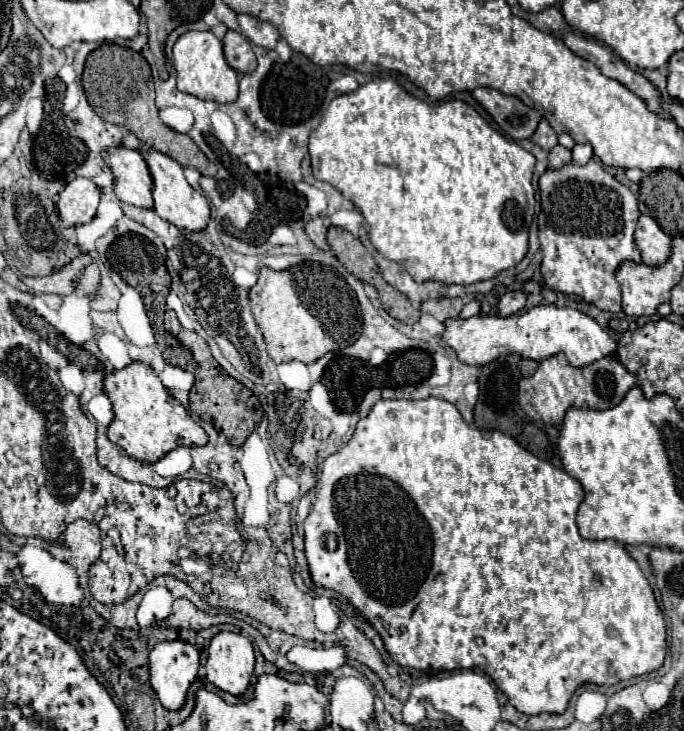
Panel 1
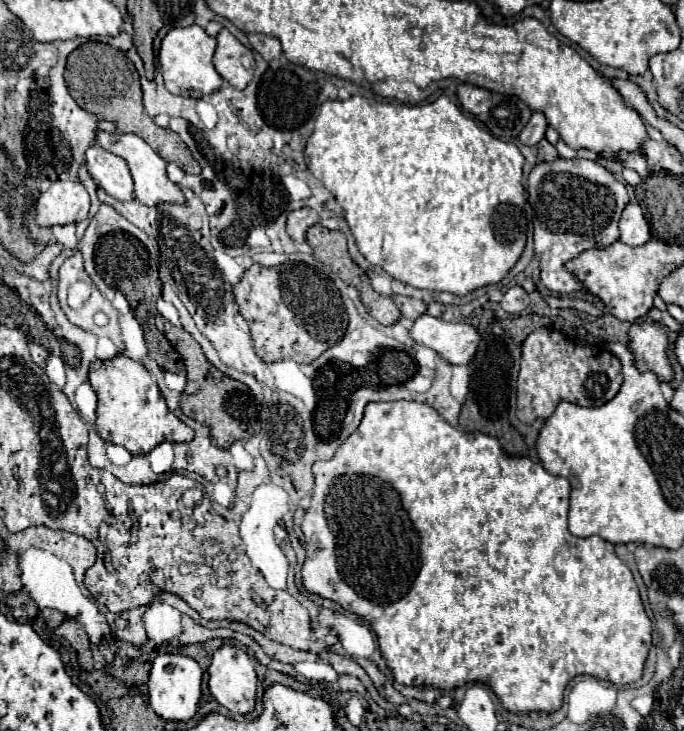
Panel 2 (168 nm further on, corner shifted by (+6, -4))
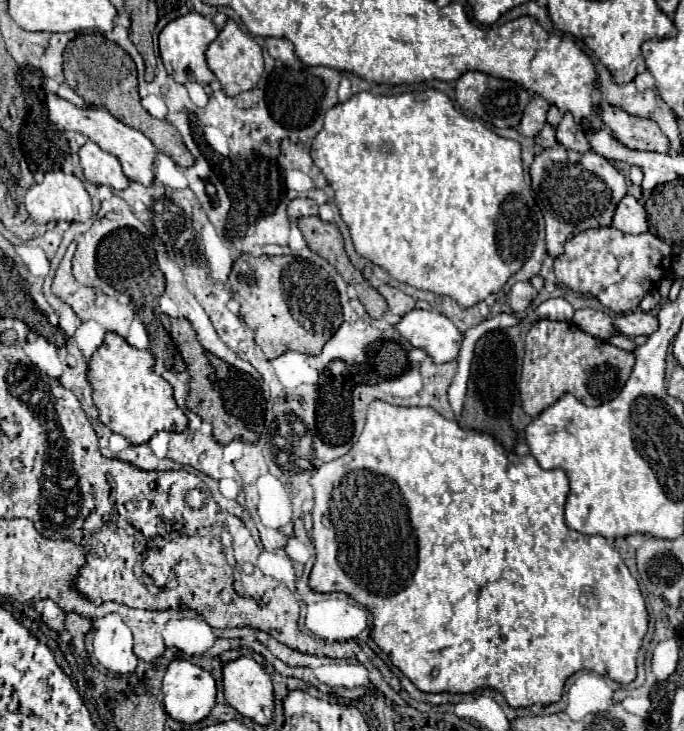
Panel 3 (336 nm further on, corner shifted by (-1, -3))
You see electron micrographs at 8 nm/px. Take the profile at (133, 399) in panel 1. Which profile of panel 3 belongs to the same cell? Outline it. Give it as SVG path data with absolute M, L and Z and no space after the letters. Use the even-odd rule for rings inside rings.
M110 332L90 358L88 368L94 406L100 412L100 422L112 432L124 436L132 444L144 444L162 430L184 432L188 428L188 418L178 408L172 396L172 386L154 372L154 356L148 350L138 350L118 334Z

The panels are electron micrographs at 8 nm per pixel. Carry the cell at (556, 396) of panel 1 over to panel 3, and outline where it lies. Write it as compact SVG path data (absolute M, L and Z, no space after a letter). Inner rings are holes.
M538 320L526 336L526 356L520 376L520 400L528 416L538 416L562 394L574 394L586 406L600 406L618 396L634 366L634 356L606 340L580 332L572 322Z

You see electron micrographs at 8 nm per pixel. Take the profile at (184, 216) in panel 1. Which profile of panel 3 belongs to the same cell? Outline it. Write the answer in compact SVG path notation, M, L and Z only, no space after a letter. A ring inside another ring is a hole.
M48 96L46 104L48 104L48 118L58 128L78 130L84 136L88 136L92 142L96 142L104 152L114 154L122 162L122 170L128 176L128 180L134 180L134 182L138 182L142 186L152 186L154 184L154 164L156 164L158 150L140 130L134 130L134 128L122 124L120 120L116 120L104 108L94 106L94 110L80 110L74 104L70 104L70 102L66 102L66 100L58 98L58 96Z

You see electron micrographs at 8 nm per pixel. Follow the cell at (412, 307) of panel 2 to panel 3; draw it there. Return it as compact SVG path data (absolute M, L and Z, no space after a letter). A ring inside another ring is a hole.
M384 286L380 288L380 292L384 294L386 302L388 302L388 312L390 314L398 314L398 316L404 316L408 314L410 310L414 310L414 304L416 300L408 294L404 294L400 288L392 288L392 286Z

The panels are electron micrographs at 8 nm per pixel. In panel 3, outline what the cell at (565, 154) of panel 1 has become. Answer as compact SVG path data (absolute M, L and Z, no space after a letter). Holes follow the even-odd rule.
M546 124L546 126L542 128L542 132L540 132L534 140L536 140L536 146L538 146L538 148L542 148L542 150L552 148L552 146L556 144L556 134L554 134L554 128L552 128L550 124Z

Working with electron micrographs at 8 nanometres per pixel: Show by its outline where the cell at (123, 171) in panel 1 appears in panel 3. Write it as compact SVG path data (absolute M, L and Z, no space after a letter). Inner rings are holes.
M88 142L80 148L80 162L84 168L84 176L92 184L106 184L114 190L126 190L130 180L124 176L120 160L108 152L104 152L94 142Z

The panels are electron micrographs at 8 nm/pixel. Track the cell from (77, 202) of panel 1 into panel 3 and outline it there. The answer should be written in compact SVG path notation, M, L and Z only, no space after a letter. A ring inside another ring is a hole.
M58 170L58 172L48 172L44 176L44 182L40 182L28 190L26 210L40 224L58 222L58 220L84 222L84 220L92 218L92 200L84 188L84 184L74 174L64 174L62 170Z

